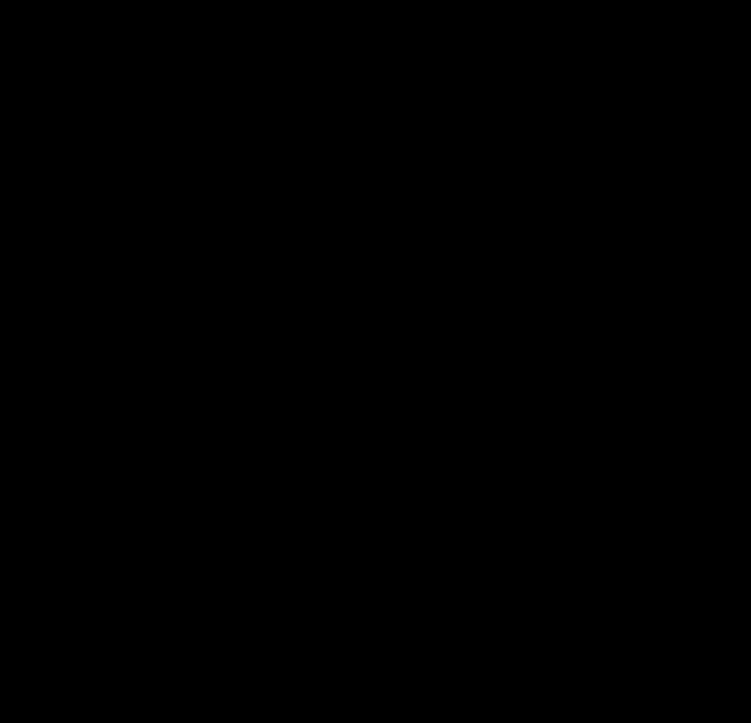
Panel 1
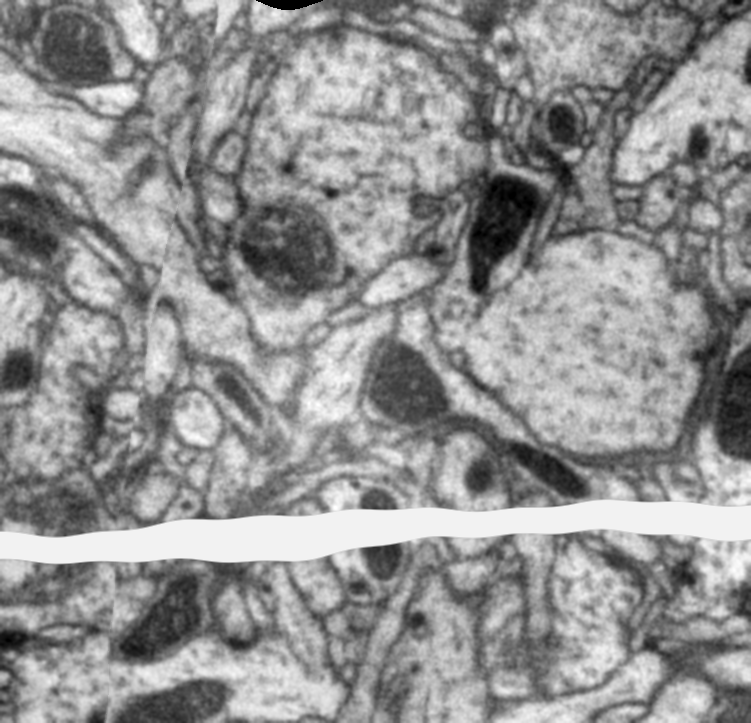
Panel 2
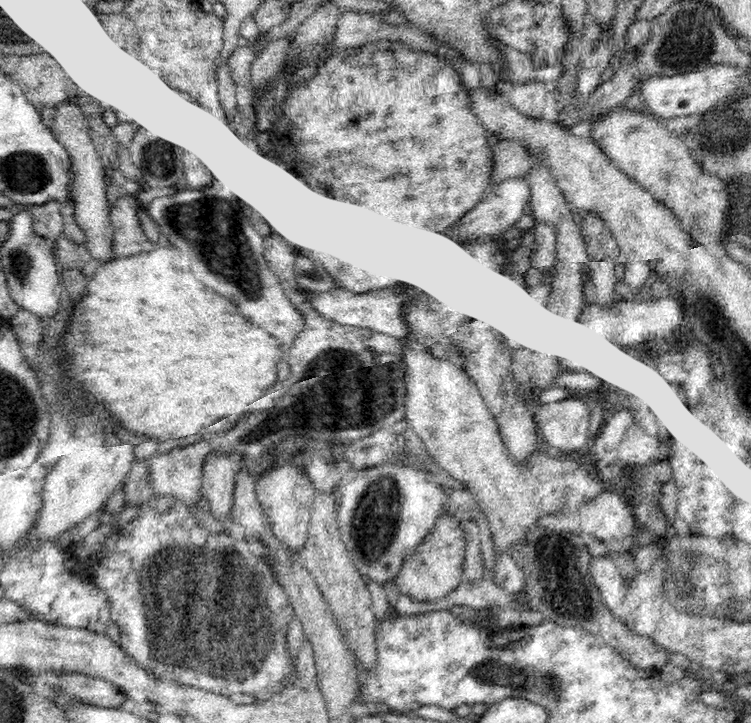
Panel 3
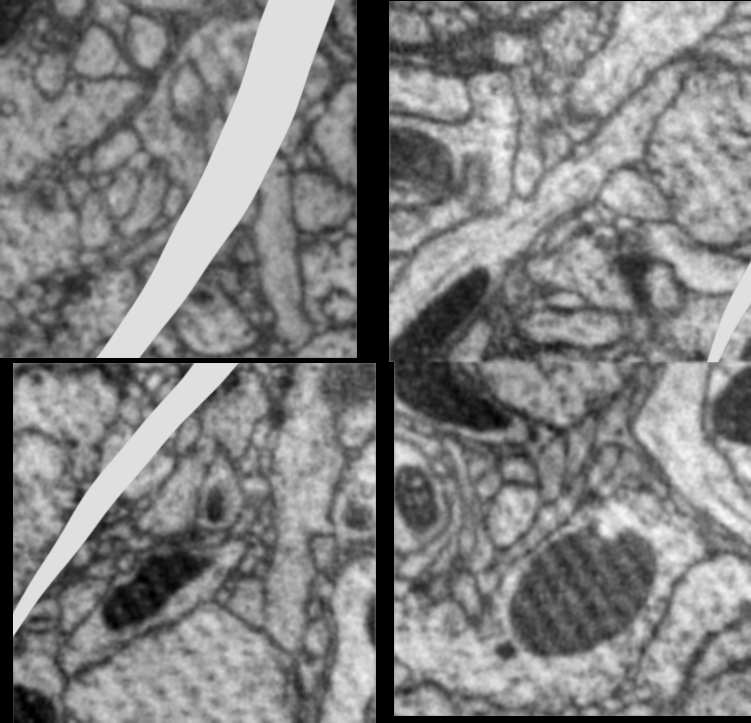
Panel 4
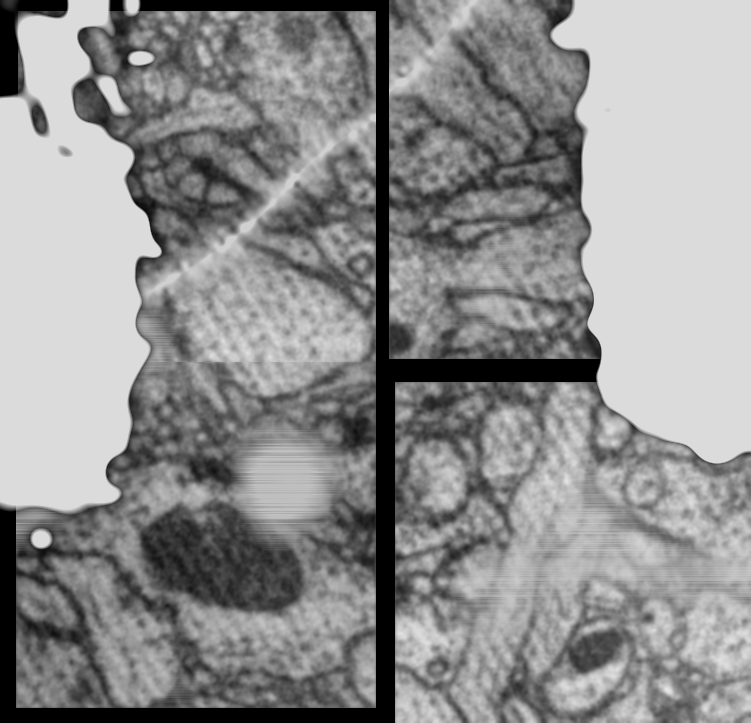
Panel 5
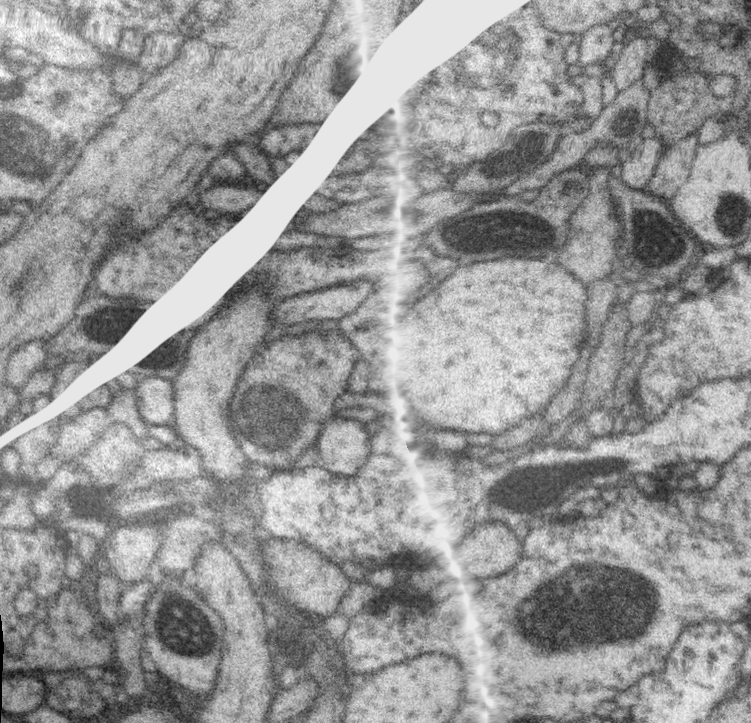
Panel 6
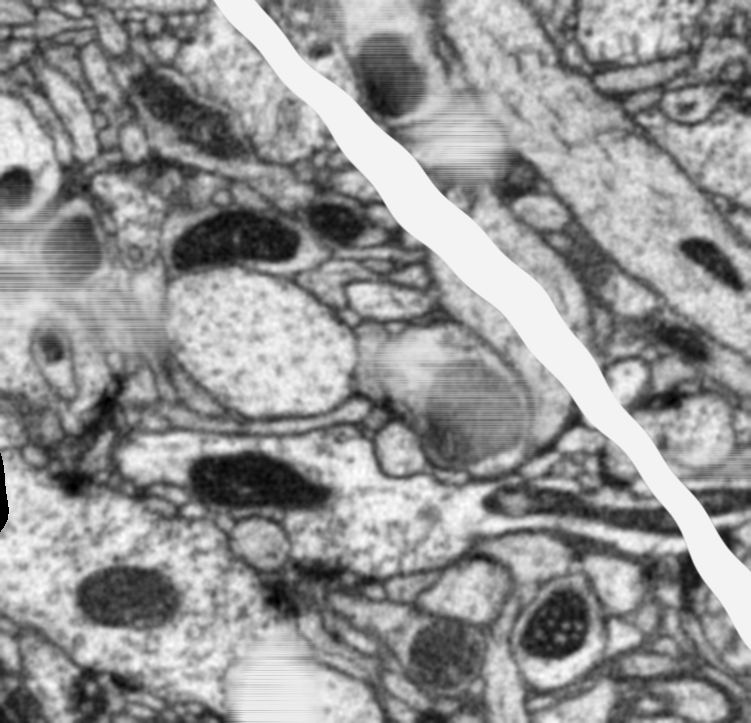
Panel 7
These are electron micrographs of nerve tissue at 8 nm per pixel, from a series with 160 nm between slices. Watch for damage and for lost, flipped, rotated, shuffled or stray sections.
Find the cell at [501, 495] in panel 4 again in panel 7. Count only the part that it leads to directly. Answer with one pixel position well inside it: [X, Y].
[259, 543]

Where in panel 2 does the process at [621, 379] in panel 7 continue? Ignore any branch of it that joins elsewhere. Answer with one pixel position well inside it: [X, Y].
[196, 421]

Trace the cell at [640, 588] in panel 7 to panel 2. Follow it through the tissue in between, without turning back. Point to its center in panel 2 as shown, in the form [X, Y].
[151, 498]

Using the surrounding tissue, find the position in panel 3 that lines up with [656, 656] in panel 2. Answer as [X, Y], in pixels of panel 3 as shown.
[88, 634]

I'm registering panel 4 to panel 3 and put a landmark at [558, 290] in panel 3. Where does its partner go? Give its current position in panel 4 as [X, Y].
[597, 307]

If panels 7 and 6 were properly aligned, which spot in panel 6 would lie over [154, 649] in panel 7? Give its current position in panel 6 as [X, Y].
[591, 658]

